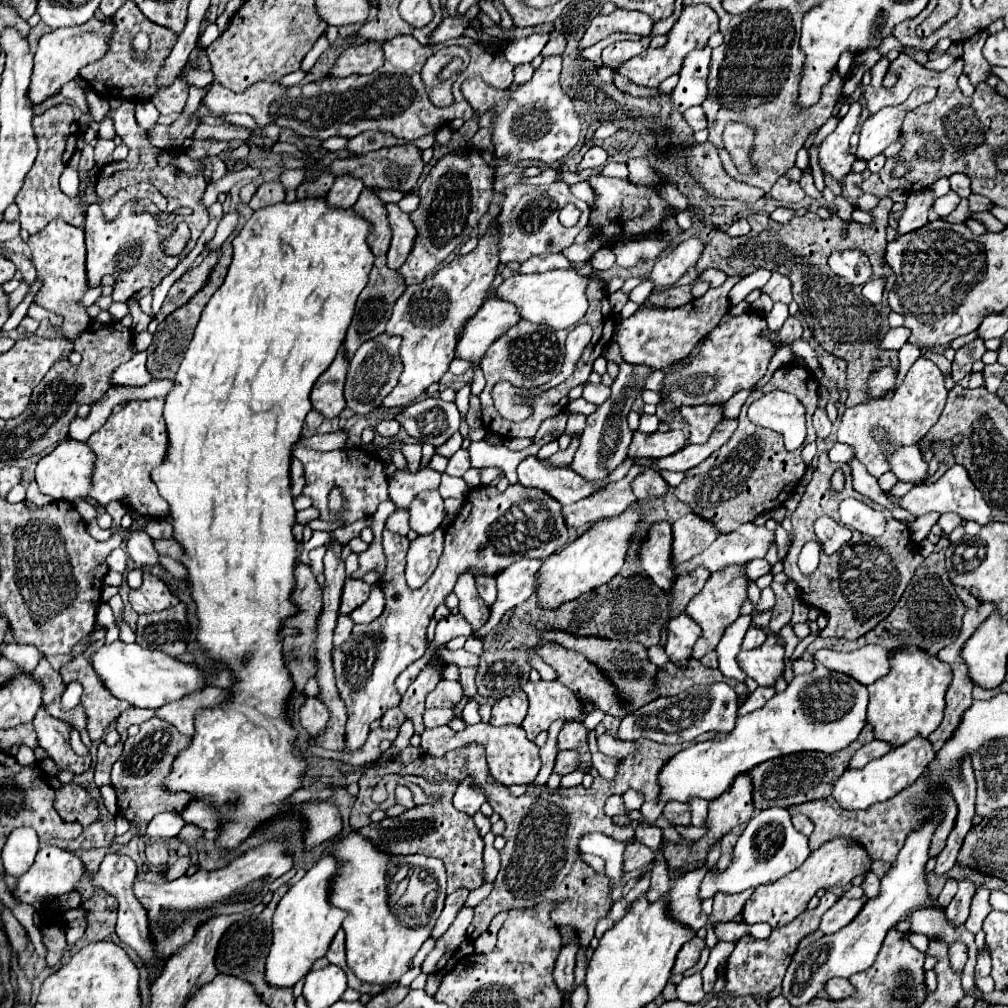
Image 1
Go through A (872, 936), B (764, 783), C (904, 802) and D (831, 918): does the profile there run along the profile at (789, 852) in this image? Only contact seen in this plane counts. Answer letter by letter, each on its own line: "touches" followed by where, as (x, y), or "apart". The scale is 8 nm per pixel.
A: apart
B: touches (775, 806)
C: touches (808, 844)
D: apart

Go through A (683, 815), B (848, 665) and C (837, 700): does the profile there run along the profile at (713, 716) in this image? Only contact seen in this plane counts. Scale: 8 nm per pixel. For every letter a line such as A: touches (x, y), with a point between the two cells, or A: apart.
A: apart
B: apart
C: touches (731, 730)

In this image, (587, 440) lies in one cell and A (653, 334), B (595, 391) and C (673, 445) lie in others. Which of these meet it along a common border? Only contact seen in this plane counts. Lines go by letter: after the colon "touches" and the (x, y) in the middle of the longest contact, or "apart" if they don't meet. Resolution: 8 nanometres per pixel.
A: touches (639, 364)
B: touches (607, 398)
C: touches (629, 444)

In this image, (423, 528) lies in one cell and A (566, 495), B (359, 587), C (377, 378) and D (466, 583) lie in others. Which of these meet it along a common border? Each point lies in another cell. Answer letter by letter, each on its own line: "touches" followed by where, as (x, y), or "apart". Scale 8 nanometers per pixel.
A: apart
B: apart
C: apart
D: apart

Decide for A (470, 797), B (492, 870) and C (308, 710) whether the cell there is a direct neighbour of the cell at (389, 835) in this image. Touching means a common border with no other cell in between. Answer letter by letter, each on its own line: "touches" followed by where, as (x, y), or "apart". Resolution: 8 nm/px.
A: touches (457, 808)
B: touches (483, 860)
C: apart

